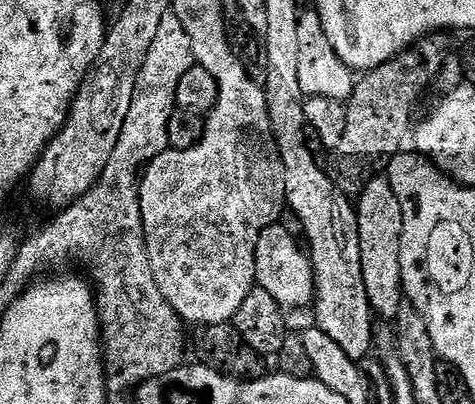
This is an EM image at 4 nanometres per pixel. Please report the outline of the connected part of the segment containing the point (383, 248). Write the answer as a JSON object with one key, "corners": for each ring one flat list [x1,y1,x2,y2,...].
{"corners":[[370,177,355,206,360,232,361,275,370,301,397,304,403,300,401,285,401,205,391,189,388,177]]}

